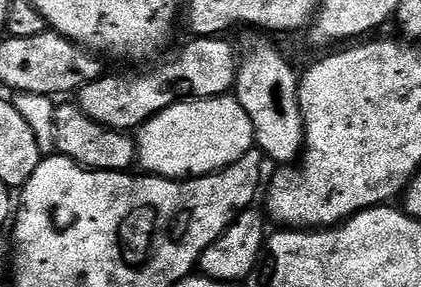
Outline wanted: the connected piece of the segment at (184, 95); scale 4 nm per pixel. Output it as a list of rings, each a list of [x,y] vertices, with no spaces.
[[[225,37],[190,38],[186,47],[179,48],[174,55],[166,54],[157,61],[162,63],[149,65],[154,67],[133,69],[130,75],[102,74],[100,79],[91,81],[76,92],[75,102],[83,109],[83,113],[87,113],[87,117],[91,117],[91,121],[107,129],[133,133],[151,117],[176,103],[229,95],[237,80],[239,55],[236,50],[233,52],[233,47],[227,40]]]

